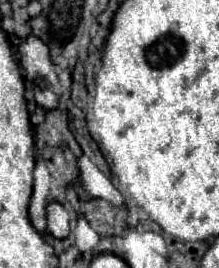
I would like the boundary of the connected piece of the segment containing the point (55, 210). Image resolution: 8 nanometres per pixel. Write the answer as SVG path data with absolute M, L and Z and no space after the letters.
M52 204L48 208L48 222L46 222L46 230L52 232L56 238L62 238L70 232L68 228L68 222L70 222L70 214L64 206L60 204Z

